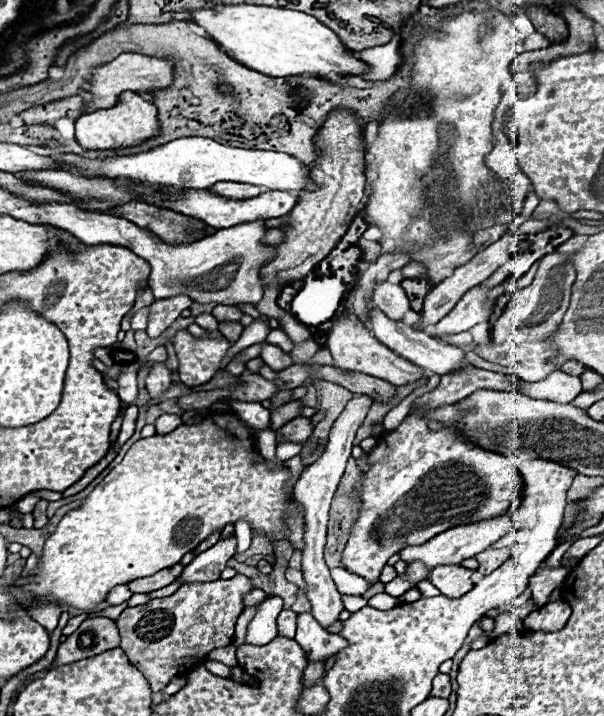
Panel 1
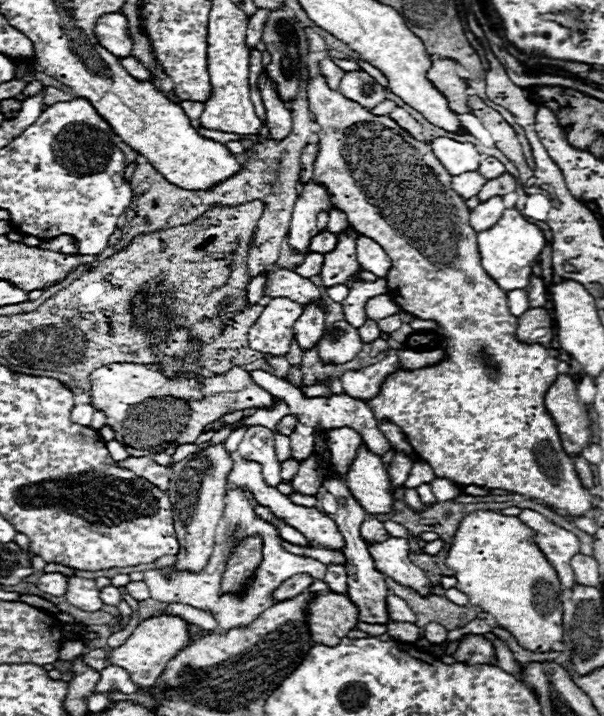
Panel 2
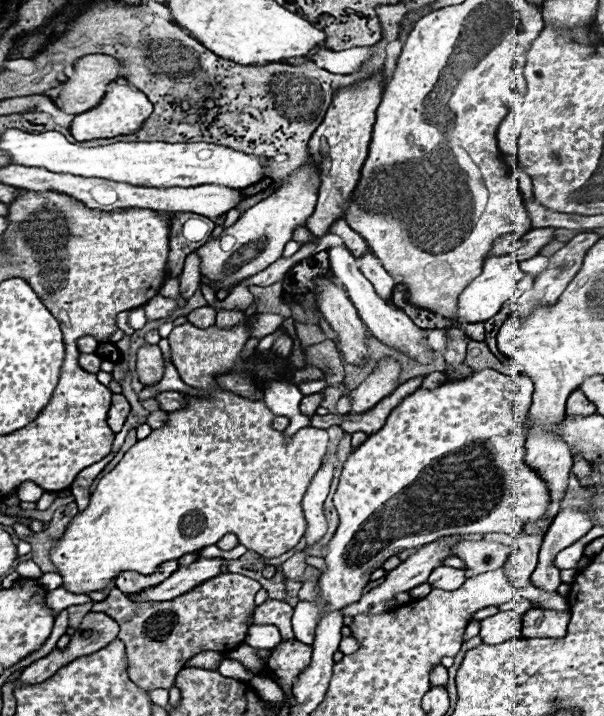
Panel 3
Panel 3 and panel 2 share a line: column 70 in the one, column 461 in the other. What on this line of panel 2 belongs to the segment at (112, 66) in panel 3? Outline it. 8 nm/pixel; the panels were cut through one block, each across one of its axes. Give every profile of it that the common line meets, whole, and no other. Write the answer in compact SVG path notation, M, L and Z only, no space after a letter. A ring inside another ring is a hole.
M438 58L434 60L432 70L428 72L430 82L434 82L434 86L438 86L438 90L442 90L442 94L446 94L450 108L456 114L470 114L468 108L468 94L466 94L466 80L460 76L458 72L458 64L450 58Z

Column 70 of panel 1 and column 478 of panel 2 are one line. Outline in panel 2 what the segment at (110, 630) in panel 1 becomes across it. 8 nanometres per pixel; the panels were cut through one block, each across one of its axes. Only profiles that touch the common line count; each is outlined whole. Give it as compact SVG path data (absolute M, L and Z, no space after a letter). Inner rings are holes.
M464 634L452 656L458 662L490 662L494 660L494 646L484 634Z

